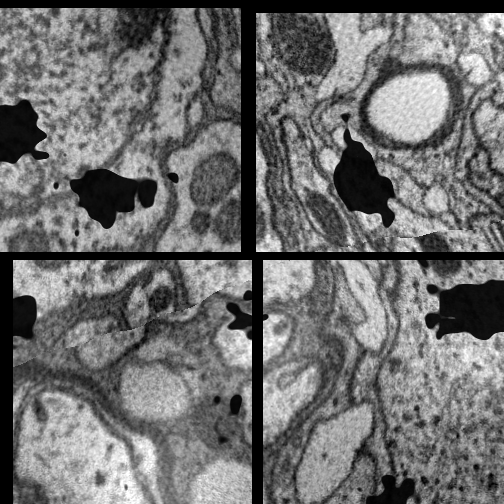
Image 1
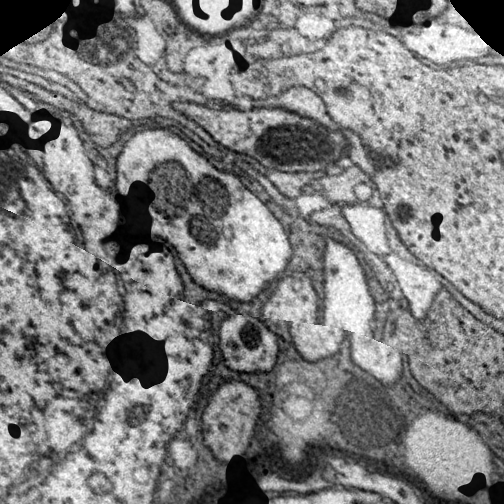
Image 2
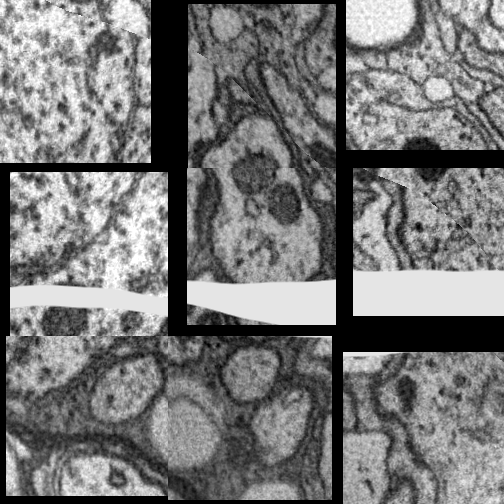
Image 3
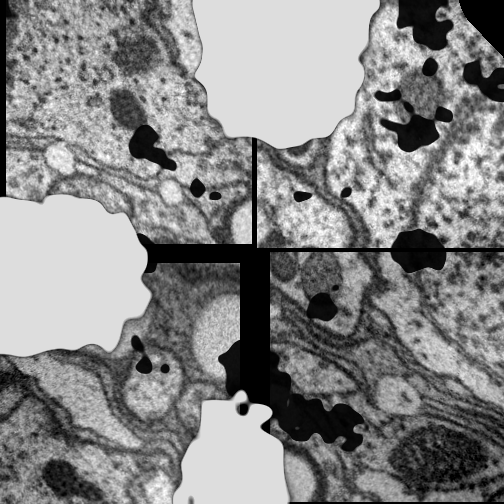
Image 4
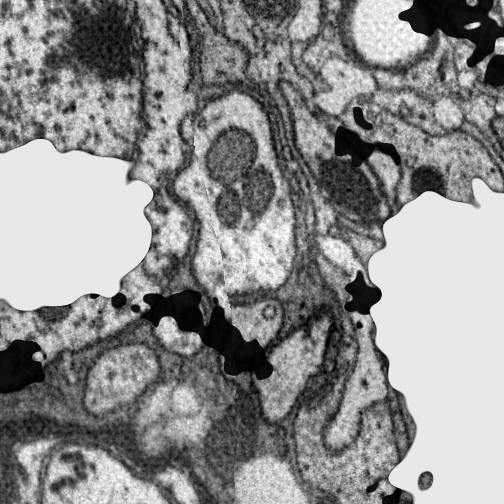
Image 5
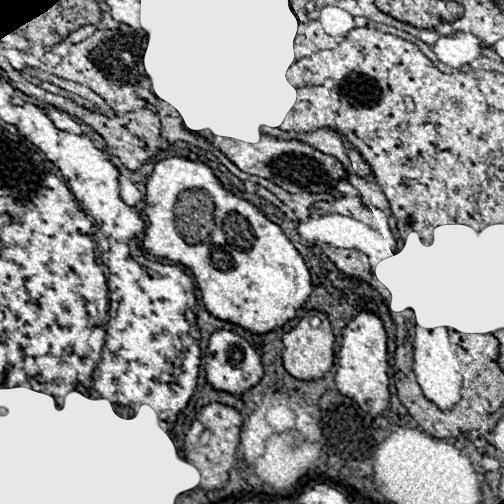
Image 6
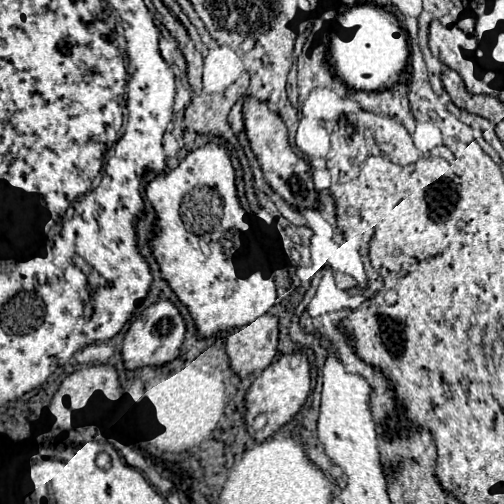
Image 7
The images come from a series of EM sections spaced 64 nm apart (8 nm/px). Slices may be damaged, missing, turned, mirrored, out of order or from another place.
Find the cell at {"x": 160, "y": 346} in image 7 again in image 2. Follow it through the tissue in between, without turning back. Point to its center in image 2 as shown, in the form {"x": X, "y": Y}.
{"x": 249, "y": 345}

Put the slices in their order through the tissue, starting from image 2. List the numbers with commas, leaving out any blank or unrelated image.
2, 5, 6, 1, 3, 7, 4

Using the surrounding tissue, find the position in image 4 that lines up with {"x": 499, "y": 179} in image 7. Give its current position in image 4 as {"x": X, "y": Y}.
{"x": 95, "y": 156}

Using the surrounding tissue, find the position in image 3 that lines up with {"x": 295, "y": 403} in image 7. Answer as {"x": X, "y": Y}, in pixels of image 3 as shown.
{"x": 293, "y": 442}

